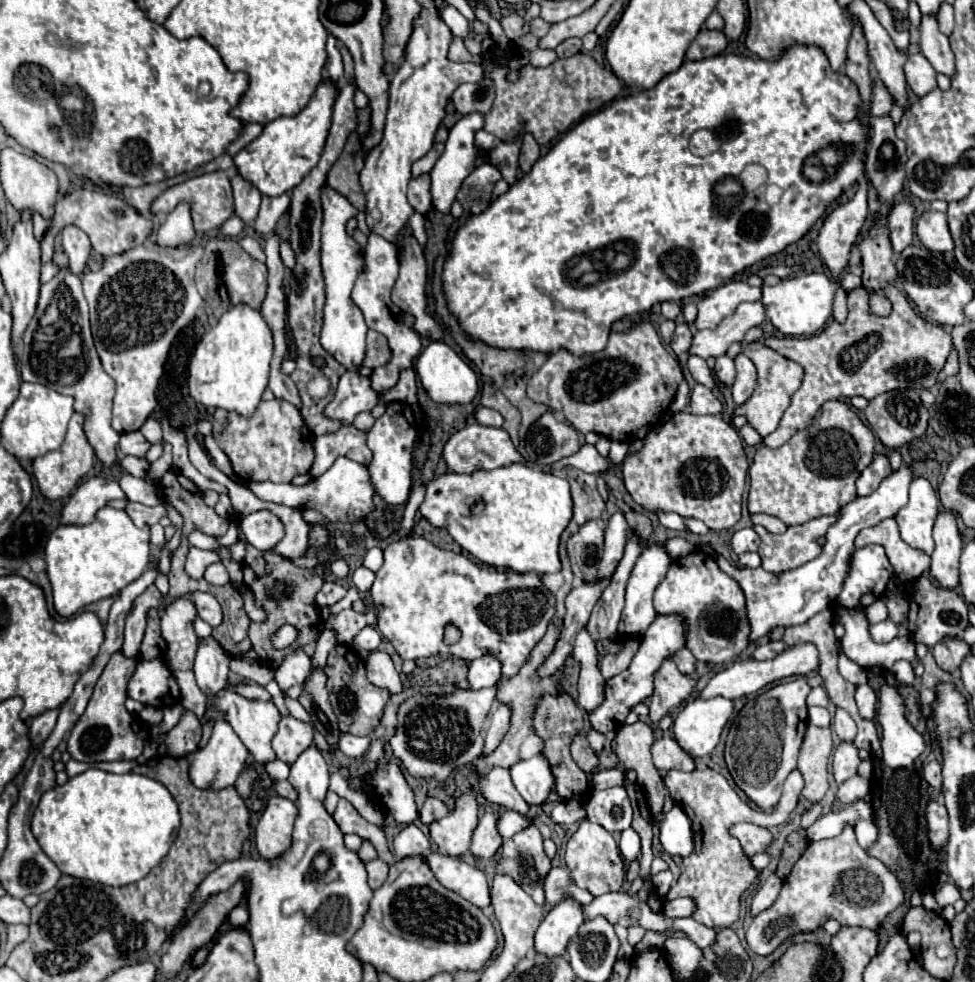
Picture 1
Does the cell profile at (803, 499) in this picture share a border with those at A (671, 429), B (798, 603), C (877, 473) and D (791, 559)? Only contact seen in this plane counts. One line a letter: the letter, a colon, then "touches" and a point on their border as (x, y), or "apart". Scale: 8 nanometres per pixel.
A: touches (747, 477)
B: touches (846, 503)
C: touches (861, 474)
D: touches (813, 519)

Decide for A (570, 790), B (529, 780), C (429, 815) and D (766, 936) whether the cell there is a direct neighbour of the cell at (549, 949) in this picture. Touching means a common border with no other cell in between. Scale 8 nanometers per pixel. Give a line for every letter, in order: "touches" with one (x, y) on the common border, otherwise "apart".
A: apart
B: apart
C: apart
D: apart

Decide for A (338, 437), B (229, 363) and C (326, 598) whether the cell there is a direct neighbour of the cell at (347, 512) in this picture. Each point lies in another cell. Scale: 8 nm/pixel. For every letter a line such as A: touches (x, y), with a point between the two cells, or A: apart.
A: touches (335, 460)
B: apart
C: apart

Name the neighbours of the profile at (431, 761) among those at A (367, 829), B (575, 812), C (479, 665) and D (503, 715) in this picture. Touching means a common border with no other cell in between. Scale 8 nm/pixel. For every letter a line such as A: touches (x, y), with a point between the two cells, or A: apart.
A: apart
B: apart
C: touches (481, 688)
D: touches (485, 727)

